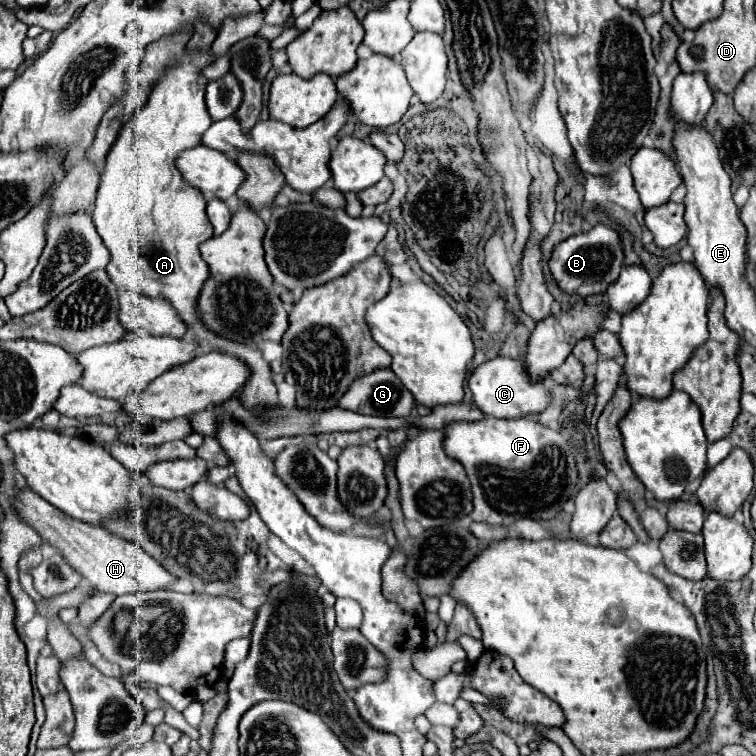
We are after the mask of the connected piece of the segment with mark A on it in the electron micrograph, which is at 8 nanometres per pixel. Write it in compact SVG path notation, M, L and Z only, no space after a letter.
M212 48L208 50L184 50L182 58L176 64L170 64L162 70L162 74L150 84L148 100L142 104L142 108L130 118L118 132L118 138L114 146L110 148L102 172L102 182L98 188L96 196L96 208L94 208L94 224L104 240L104 246L110 250L110 262L106 266L106 272L110 280L114 282L116 288L120 290L132 290L138 292L146 298L162 298L172 304L172 308L178 312L180 320L186 322L198 340L208 342L214 350L220 350L228 356L234 356L242 360L248 370L250 378L246 384L240 388L236 396L248 406L250 410L254 408L276 408L278 402L278 392L276 384L272 382L272 370L268 362L262 358L262 352L258 348L248 348L244 344L236 344L232 340L224 340L218 334L210 332L202 322L200 322L200 310L198 310L198 298L200 292L208 280L208 264L200 258L198 246L212 238L212 224L204 212L206 202L204 198L196 192L196 188L186 186L180 172L174 166L174 158L178 152L184 148L192 148L200 144L200 132L212 124L212 118L208 116L206 104L204 104L204 94L206 94L206 84L208 80L202 76L202 68L214 64L218 58L214 56Z

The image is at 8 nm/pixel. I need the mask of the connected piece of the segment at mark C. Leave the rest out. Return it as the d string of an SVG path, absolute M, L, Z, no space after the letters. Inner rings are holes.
M492 358L480 364L468 378L468 388L476 406L492 418L524 418L542 412L550 404L550 396L542 382L532 384L526 378L524 362L512 358Z

